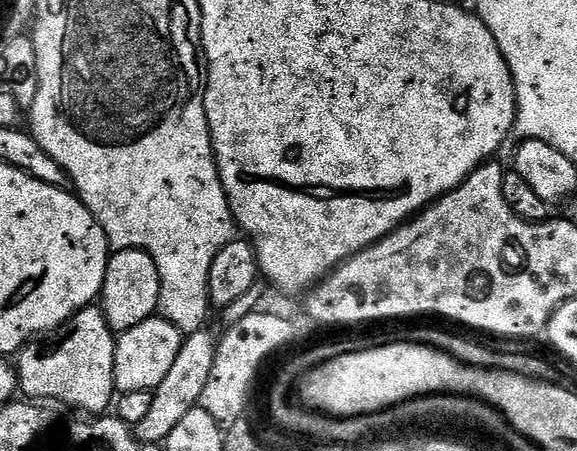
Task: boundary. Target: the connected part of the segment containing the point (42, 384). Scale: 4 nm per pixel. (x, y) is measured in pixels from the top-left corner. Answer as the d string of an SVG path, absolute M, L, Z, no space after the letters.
M93 304L79 310L59 330L29 342L19 351L19 393L28 400L63 404L88 416L103 415L107 411L104 409L113 405L117 393L114 384L116 340L117 335L109 328L99 305Z

